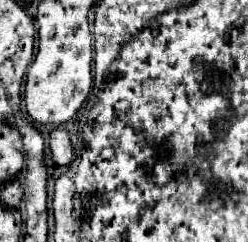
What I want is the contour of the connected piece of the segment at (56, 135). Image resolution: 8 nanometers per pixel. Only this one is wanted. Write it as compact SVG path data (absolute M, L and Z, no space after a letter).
M61 127L53 129L51 135L49 135L49 147L51 147L51 153L53 153L53 161L55 161L55 167L61 169L61 167L67 167L71 161L73 161L73 147L71 147L71 141L69 141L69 133Z

